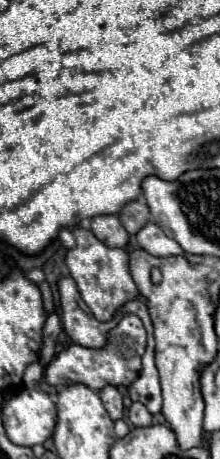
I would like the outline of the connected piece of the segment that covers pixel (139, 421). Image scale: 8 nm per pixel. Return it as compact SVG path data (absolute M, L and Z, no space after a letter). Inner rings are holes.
M133 402L133 406L129 408L129 420L133 422L133 426L145 428L151 424L151 414L145 410L145 406L141 406L141 402Z

